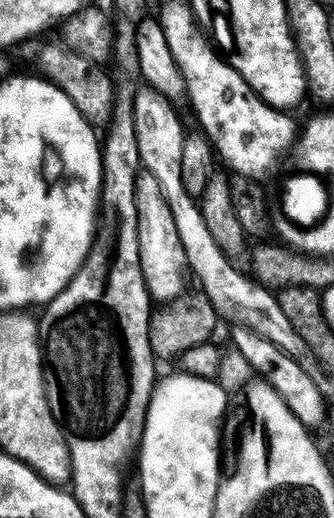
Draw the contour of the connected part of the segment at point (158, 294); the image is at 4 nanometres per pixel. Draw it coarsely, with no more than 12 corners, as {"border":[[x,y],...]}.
{"border":[[138,172],[142,264],[155,301],[185,293],[188,260],[154,174]]}

